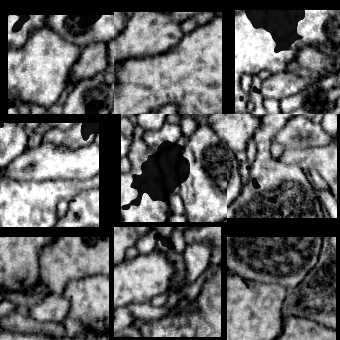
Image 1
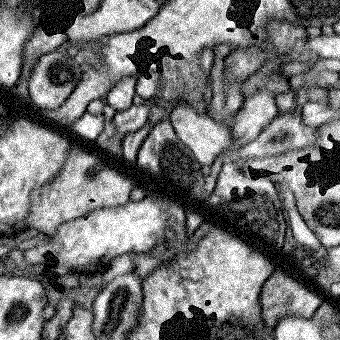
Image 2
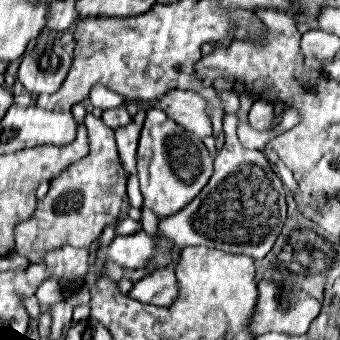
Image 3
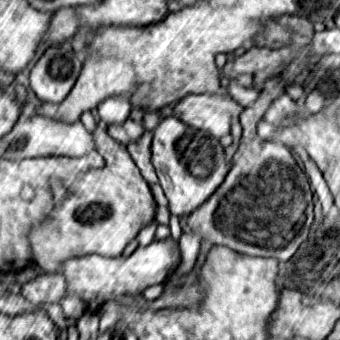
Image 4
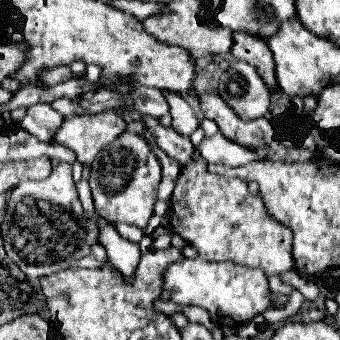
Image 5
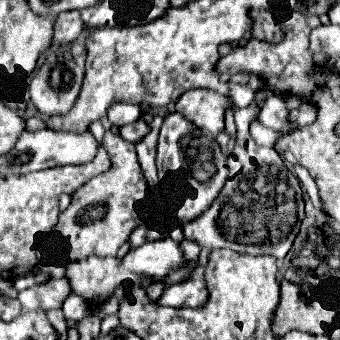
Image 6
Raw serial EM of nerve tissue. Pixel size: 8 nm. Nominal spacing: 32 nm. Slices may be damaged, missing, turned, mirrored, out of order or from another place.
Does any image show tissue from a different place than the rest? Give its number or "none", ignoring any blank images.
none

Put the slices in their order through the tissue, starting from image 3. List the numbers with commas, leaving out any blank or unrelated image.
3, 6, 4, 1, 2, 5

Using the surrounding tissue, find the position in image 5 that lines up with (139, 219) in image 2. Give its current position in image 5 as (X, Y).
(186, 275)

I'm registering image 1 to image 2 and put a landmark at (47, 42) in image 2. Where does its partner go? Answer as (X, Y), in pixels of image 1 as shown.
(87, 68)

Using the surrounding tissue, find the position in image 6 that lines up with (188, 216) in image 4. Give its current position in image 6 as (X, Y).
(189, 220)

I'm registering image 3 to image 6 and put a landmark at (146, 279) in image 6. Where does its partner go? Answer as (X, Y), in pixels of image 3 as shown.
(117, 272)

